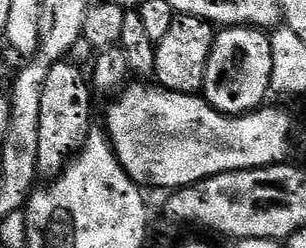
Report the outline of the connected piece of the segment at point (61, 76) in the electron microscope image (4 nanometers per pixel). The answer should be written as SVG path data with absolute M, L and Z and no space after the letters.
M70 60L54 63L45 71L41 79L42 95L38 98L38 139L40 152L38 153L39 175L57 176L66 169L68 163L86 145L86 139L91 137L90 130L90 94L92 86L82 75L78 66L73 66Z

